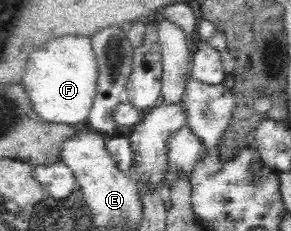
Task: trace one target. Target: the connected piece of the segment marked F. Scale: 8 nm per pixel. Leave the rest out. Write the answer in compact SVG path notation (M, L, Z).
M88 35L54 38L36 50L22 78L22 86L38 117L54 124L75 125L84 122L97 93L98 67L92 40Z

